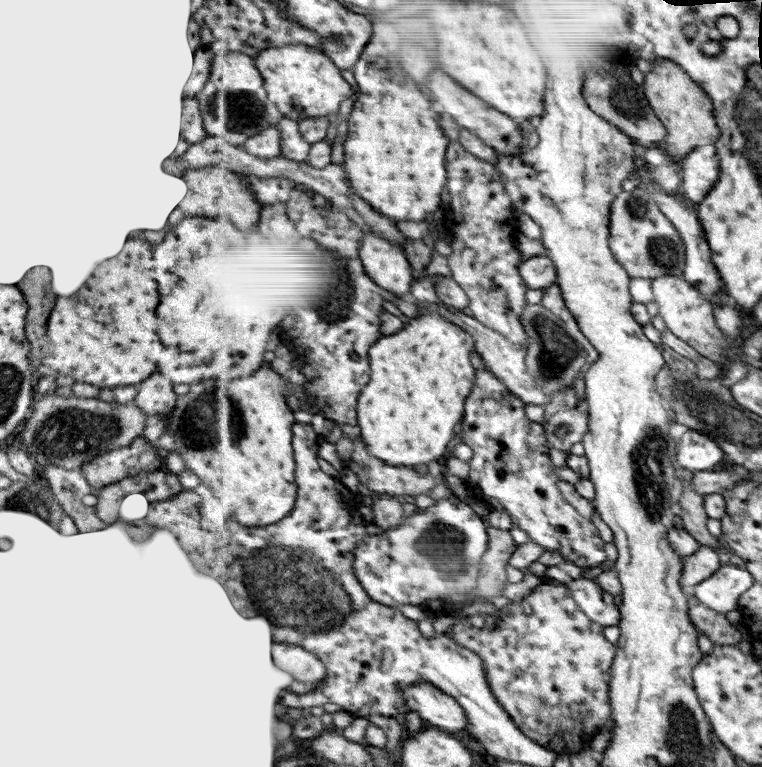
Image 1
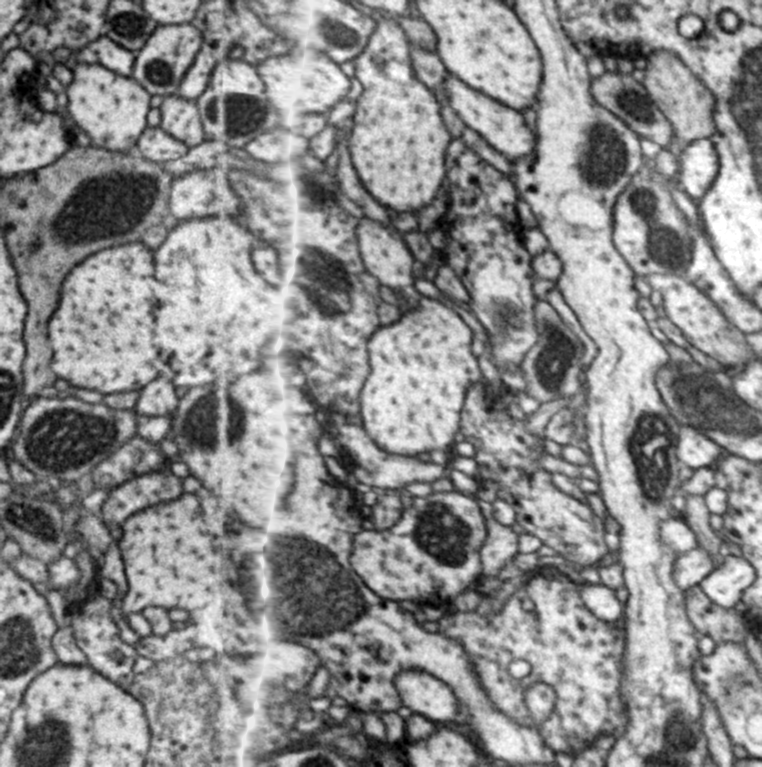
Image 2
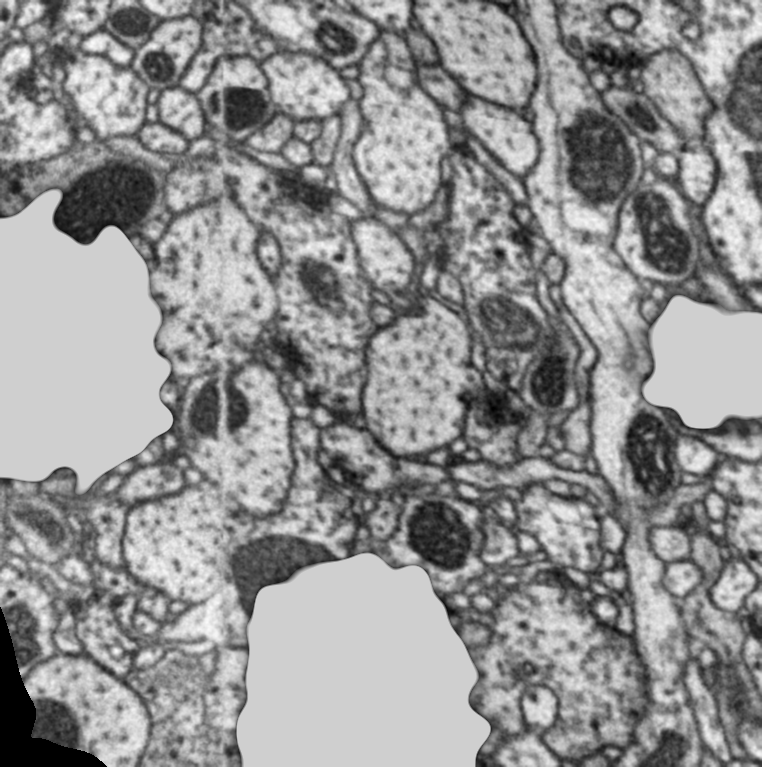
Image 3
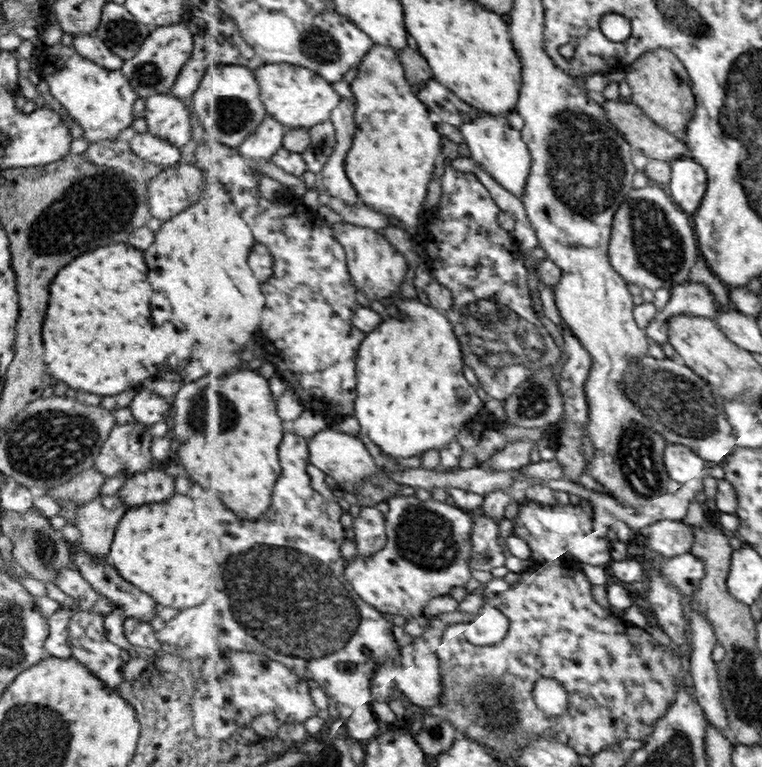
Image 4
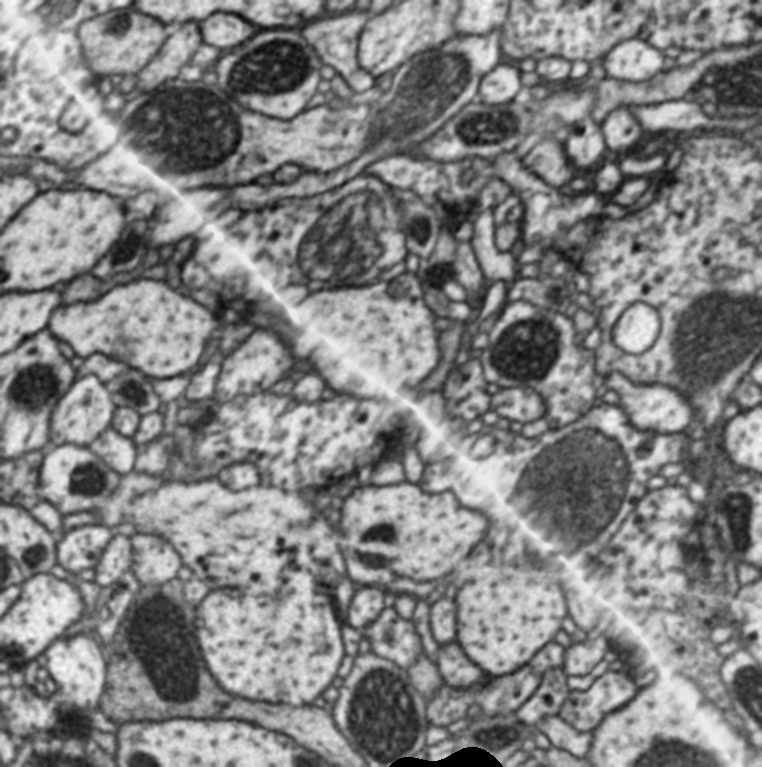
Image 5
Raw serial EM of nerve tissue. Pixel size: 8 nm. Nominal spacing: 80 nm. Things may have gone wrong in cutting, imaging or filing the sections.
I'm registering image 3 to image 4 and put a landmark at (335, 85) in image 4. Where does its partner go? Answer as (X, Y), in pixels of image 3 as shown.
(345, 76)

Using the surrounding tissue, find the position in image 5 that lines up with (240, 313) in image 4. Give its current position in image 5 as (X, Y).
(286, 505)

